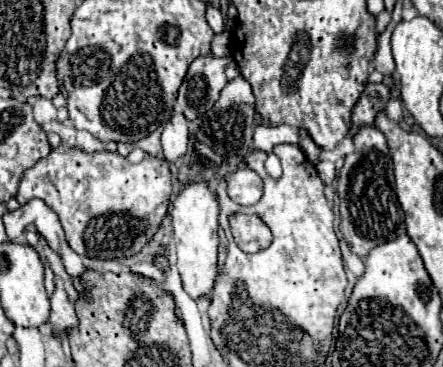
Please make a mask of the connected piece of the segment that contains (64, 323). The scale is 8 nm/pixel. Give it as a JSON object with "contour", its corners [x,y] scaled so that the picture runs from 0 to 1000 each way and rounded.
{"contour":[[[86,640],[81,678],[86,673],[90,673],[95,695],[104,700],[104,717],[122,738],[122,771],[126,771],[126,787],[122,787],[122,798],[113,809],[113,820],[117,820],[113,880],[122,886],[122,896],[144,896],[153,907],[176,880],[176,864],[167,853],[167,826],[176,815],[176,793],[167,787],[163,755],[153,755],[135,695],[126,684],[117,684],[108,673],[108,662],[99,657],[99,646],[90,646],[90,640]]]}

